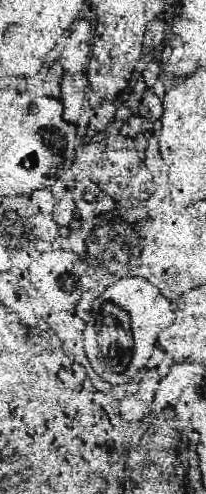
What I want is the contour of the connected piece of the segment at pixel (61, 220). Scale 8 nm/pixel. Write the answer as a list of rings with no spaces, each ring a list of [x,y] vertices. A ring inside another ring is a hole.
[[[67,189],[67,191],[63,193],[63,197],[59,197],[59,199],[55,201],[55,207],[53,207],[53,211],[51,211],[53,221],[59,223],[59,225],[65,225],[65,223],[71,219],[73,209],[75,209],[75,205],[73,205],[73,199],[71,199],[71,189]]]

